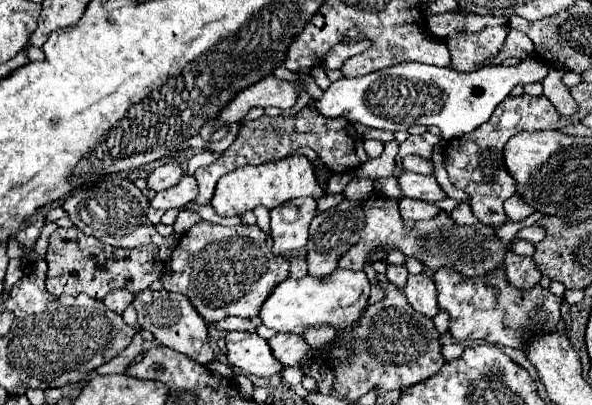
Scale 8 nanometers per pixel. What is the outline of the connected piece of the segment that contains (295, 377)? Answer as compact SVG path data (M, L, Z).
M298 365L298 367L286 367L286 369L282 371L282 381L288 383L290 387L300 385L302 377L304 377L304 373L302 373L302 367L300 367L300 365Z

